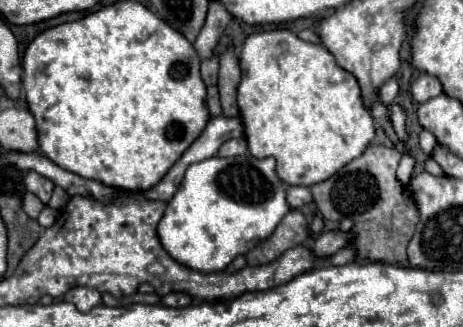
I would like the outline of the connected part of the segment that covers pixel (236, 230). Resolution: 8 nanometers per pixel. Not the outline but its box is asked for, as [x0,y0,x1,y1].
[158,155,290,273]

